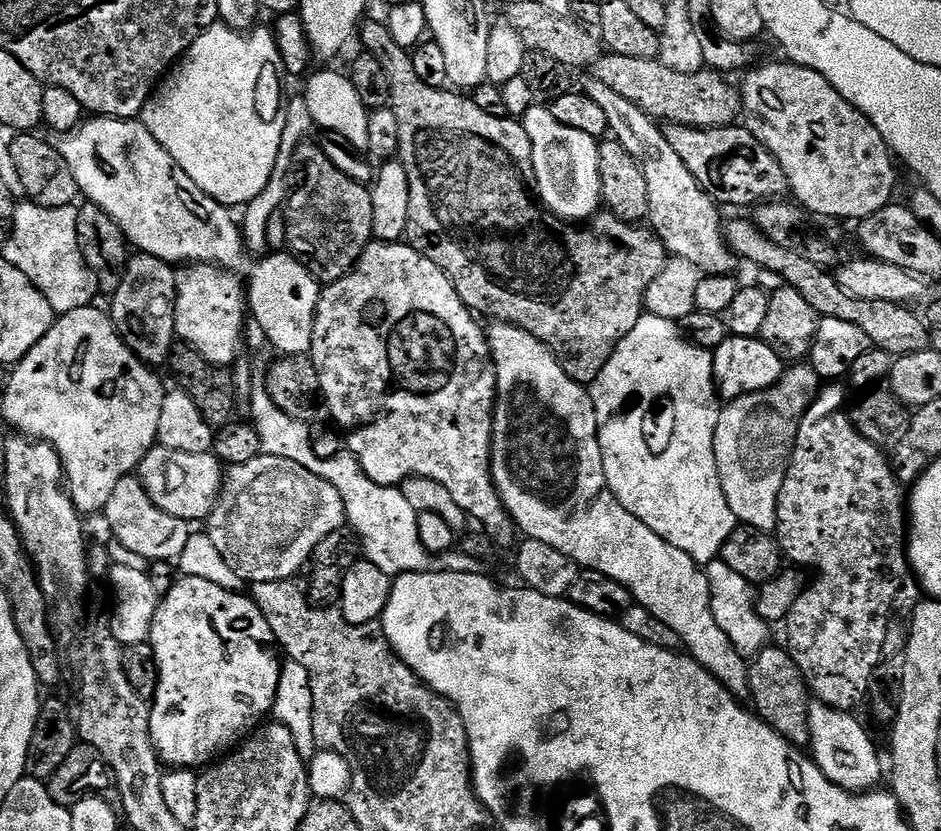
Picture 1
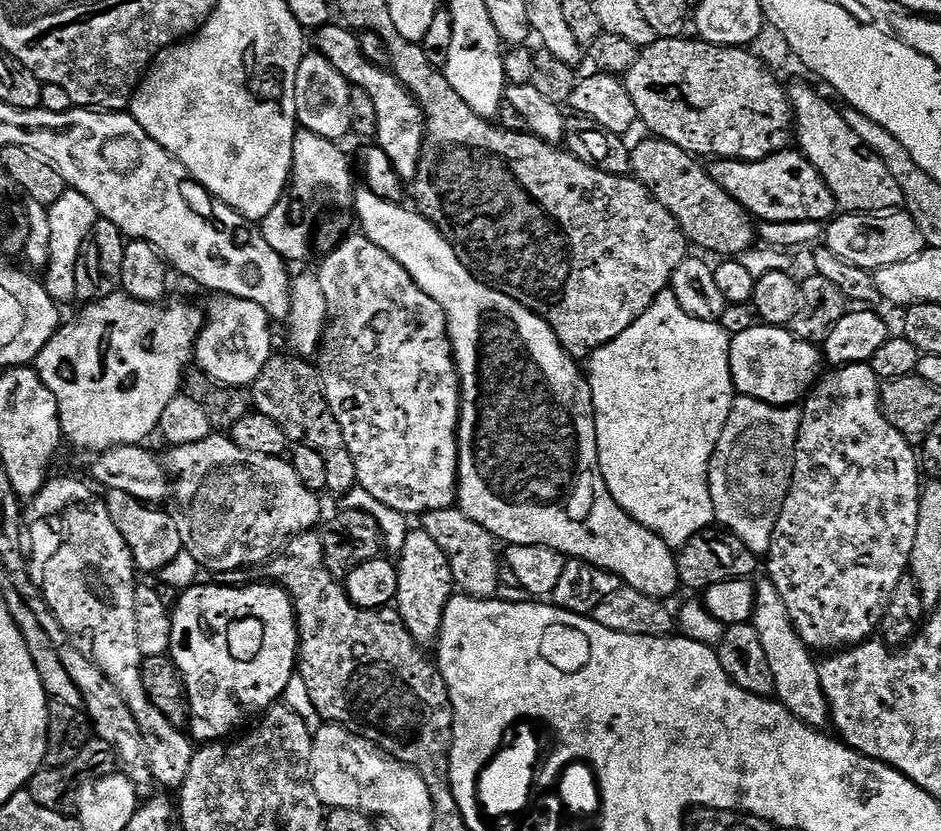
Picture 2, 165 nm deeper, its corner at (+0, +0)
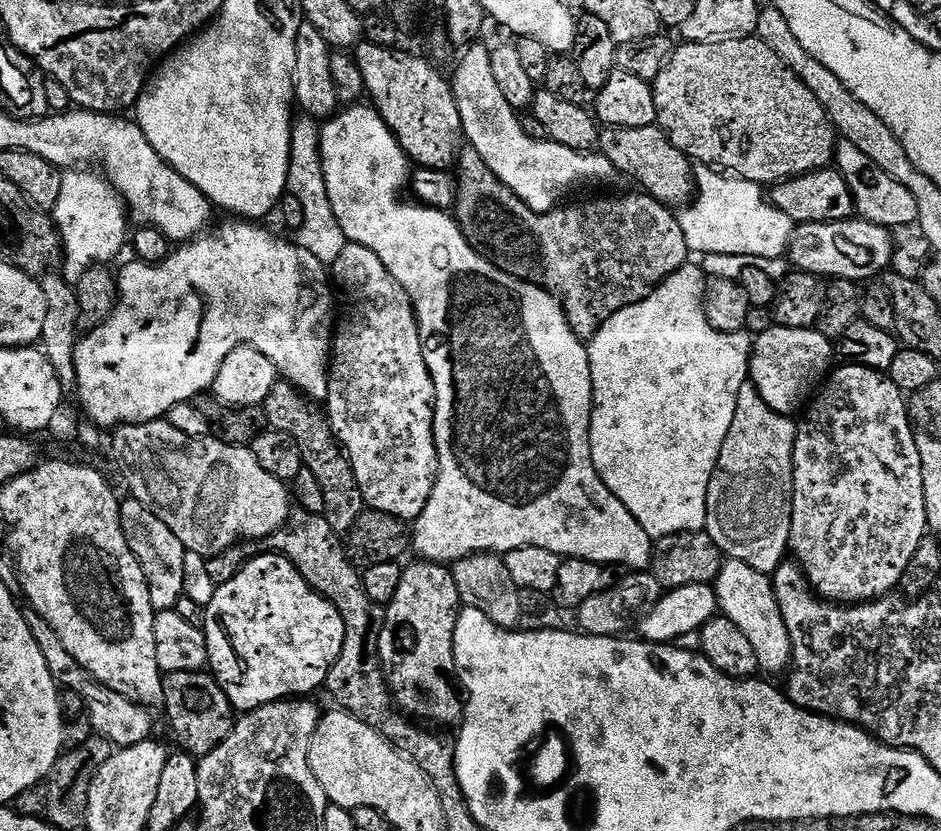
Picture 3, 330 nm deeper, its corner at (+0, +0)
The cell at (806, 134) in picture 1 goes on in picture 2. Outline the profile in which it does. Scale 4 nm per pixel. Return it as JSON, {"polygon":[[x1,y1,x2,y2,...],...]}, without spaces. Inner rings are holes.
{"polygon":[[796,84,790,88,794,113,794,140,799,151,822,174,826,186,834,194,837,205,848,214,887,214,899,209,904,195,894,182,894,174,886,170,882,158,854,134,847,120,828,100,823,100,808,84]]}

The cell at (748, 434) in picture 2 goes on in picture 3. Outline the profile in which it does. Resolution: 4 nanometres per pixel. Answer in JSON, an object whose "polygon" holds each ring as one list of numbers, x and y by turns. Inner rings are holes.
{"polygon":[[746,382,736,397,734,422,730,422,730,434,726,434,726,442,722,442,706,498,708,513,705,529,727,559,746,562,746,566,769,574,775,573,785,563,790,552,788,539,792,521,792,455,795,441,796,424,793,417,783,416,769,408,752,384]]}

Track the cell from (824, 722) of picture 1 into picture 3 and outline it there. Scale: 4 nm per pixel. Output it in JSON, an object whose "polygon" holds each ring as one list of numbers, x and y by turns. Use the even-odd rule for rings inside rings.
{"polygon":[[725,559,720,565,714,587,719,611,727,620,734,622,734,626,746,634,750,646,754,646,760,672,787,673,792,662,792,643,782,618,782,610,778,606,778,598,774,594,772,576,746,566,746,562]]}

